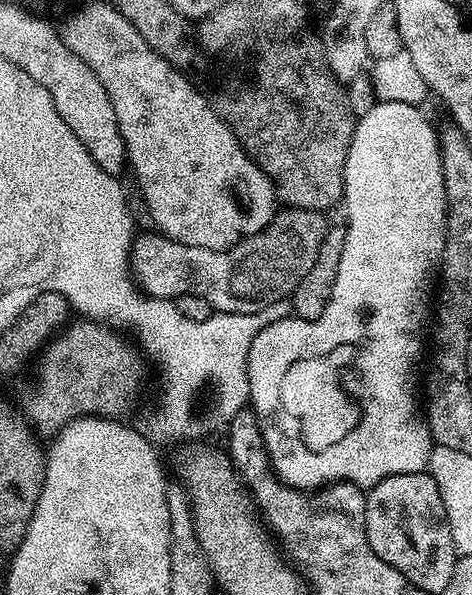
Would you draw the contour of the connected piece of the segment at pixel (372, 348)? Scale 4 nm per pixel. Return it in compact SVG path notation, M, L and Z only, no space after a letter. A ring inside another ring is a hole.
M379 101L365 116L355 122L355 134L349 143L343 172L343 200L347 205L347 234L345 251L341 251L341 267L337 267L337 283L333 283L333 295L329 307L316 321L306 321L294 315L282 317L269 323L253 339L249 347L247 370L249 371L250 408L255 414L263 442L275 474L295 489L314 491L336 481L349 481L364 491L370 491L381 479L401 475L402 473L421 473L427 469L427 460L431 458L433 442L431 428L427 426L427 417L419 414L421 401L415 398L415 368L419 365L419 356L423 353L423 324L427 316L432 316L431 284L436 284L437 270L443 259L443 248L447 238L447 196L445 179L441 171L439 138L436 126L427 122L427 117L418 105L409 103Z

